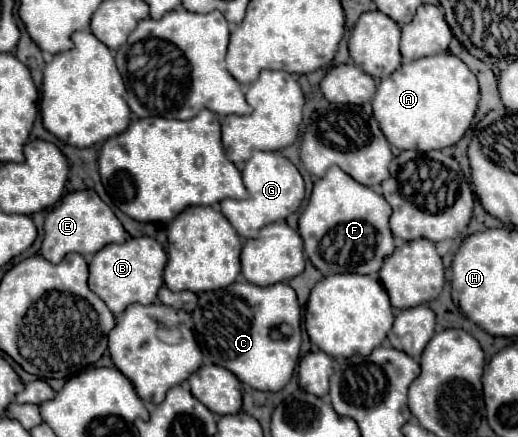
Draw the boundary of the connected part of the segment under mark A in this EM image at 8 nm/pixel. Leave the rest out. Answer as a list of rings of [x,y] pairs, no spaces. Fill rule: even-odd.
[[[437,54],[403,64],[389,78],[383,78],[377,86],[371,104],[373,104],[373,116],[377,118],[385,138],[389,138],[389,144],[393,144],[399,150],[429,152],[429,150],[449,148],[463,138],[465,130],[469,128],[475,116],[477,102],[479,102],[479,84],[477,78],[473,78],[473,72],[457,56]]]

